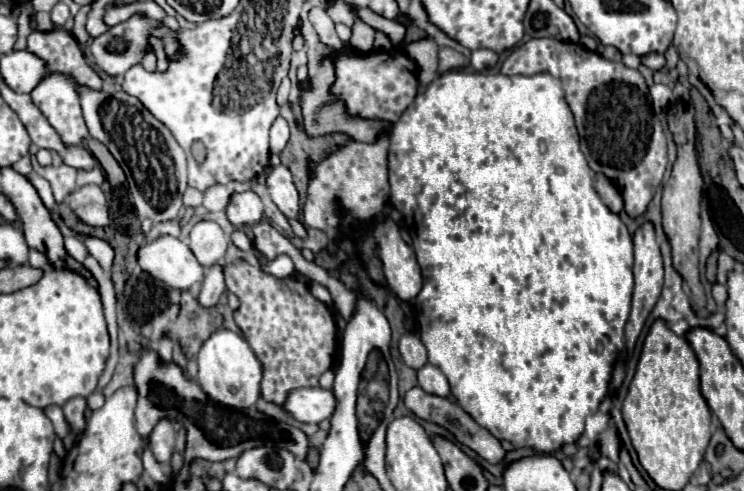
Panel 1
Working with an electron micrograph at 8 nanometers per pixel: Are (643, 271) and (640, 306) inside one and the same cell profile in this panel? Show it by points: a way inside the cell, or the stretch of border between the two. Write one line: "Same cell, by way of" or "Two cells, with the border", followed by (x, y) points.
Same cell, by way of (642, 289)

